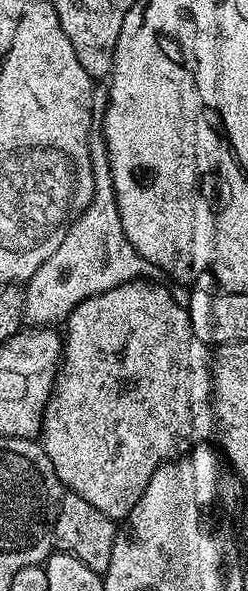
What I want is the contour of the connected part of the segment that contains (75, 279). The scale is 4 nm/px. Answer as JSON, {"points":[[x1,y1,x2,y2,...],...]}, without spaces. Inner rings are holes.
{"points":[[96,104,91,109,89,164,93,168,93,200,89,200,89,208,78,211,57,252,53,252,53,256,49,256,49,260,45,260,45,264,41,264,41,268,37,268,37,272,33,272,33,276,25,283,23,320,28,327,54,327,66,319,73,307,89,296,109,292,109,288,117,288,126,282,156,277,154,264,146,262,135,251,121,224,121,212,117,208,117,196,113,188,109,144,103,135,102,120,106,111,107,107,103,104]]}

